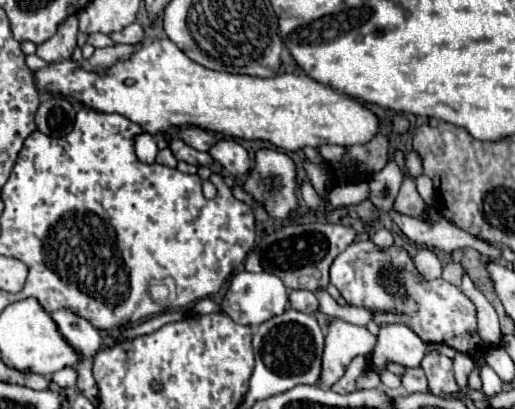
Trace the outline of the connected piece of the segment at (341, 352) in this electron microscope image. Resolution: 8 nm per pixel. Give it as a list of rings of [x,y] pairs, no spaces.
[[[333,319],[325,337],[323,375],[321,385],[333,385],[343,377],[345,367],[357,357],[371,357],[377,337],[361,325],[351,325],[341,319]]]

